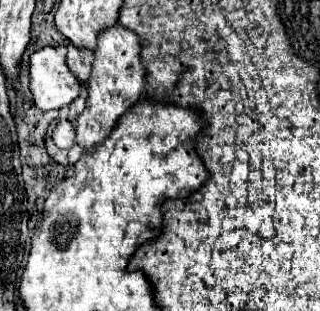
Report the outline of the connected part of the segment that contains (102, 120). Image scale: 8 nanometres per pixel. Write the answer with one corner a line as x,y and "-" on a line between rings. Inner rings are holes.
114,25
102,31
98,39
98,49
94,51
92,77
88,85
88,101
82,115
76,119
76,145
84,151
94,149
104,143
104,139
112,133
122,117
132,105
138,103
146,85
146,69
142,69
142,61
138,59
138,37
122,25

